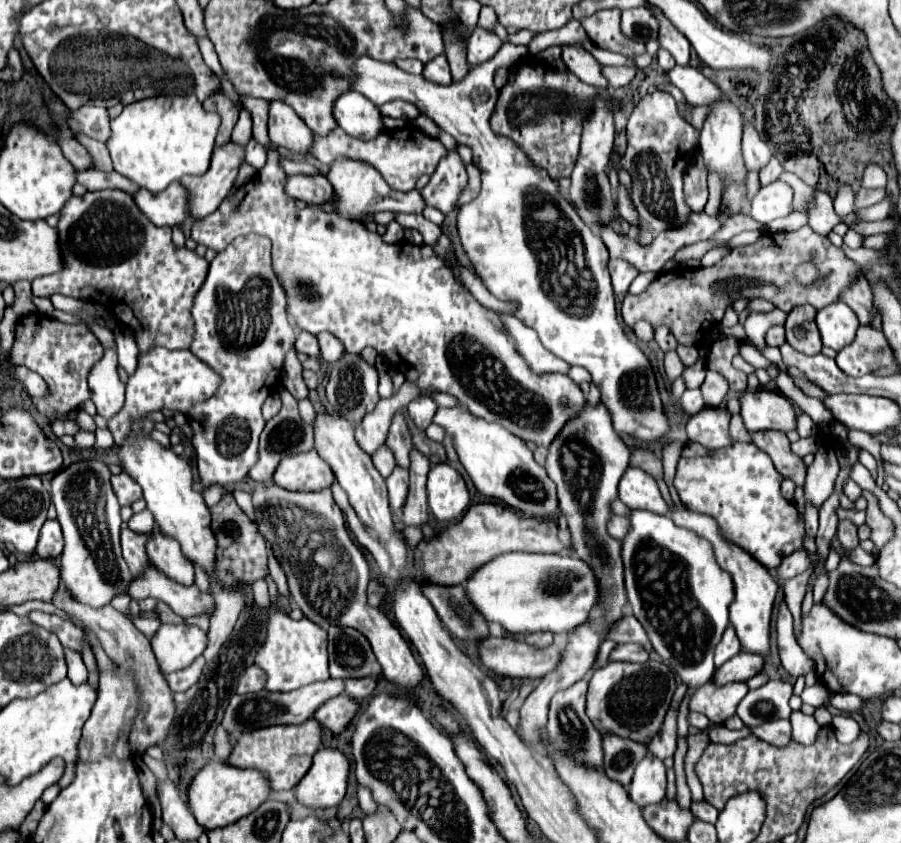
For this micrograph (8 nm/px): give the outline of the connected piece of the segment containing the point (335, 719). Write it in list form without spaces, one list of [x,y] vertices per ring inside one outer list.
[[[339,694],[339,696],[327,700],[325,704],[321,704],[315,710],[313,718],[317,722],[321,722],[321,726],[329,728],[333,734],[341,734],[353,720],[353,716],[357,714],[357,708],[359,708],[359,704],[353,698],[349,698],[347,694]]]

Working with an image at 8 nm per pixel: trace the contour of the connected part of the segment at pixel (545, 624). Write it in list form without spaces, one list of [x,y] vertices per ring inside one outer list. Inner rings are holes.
[[[563,554],[497,556],[491,564],[475,570],[463,588],[489,622],[499,622],[511,634],[569,634],[571,628],[585,624],[589,612],[599,604],[599,582],[593,568],[579,556]]]

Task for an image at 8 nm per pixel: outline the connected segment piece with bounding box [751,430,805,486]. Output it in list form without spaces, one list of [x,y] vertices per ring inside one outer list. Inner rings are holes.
[[[763,430],[763,432],[753,432],[751,434],[753,444],[763,450],[765,454],[769,454],[769,458],[773,460],[777,472],[783,478],[793,480],[797,486],[803,486],[805,480],[805,464],[801,462],[799,456],[795,456],[789,448],[789,440],[783,432],[777,430]]]

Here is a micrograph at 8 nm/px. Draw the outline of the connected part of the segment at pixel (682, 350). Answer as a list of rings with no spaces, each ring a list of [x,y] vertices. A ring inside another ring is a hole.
[[[679,344],[679,346],[677,346],[677,354],[679,354],[679,358],[683,360],[685,366],[695,364],[697,358],[699,358],[699,350],[697,350],[695,346],[683,346],[683,344]]]

